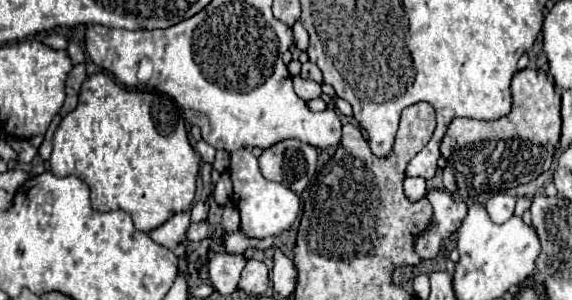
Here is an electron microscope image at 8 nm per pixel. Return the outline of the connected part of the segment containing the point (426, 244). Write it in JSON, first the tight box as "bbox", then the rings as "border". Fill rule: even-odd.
{"bbox":[414,190,468,260],"border":[[[430,190],[426,194],[426,200],[432,204],[434,214],[430,226],[420,236],[416,236],[414,250],[420,258],[430,260],[438,256],[444,242],[460,228],[468,206],[462,198],[456,198],[446,190]]]}

